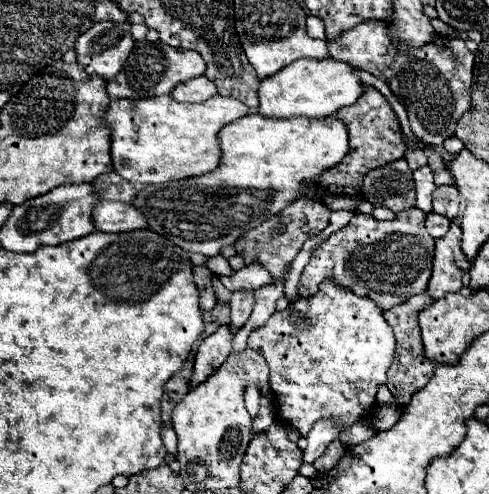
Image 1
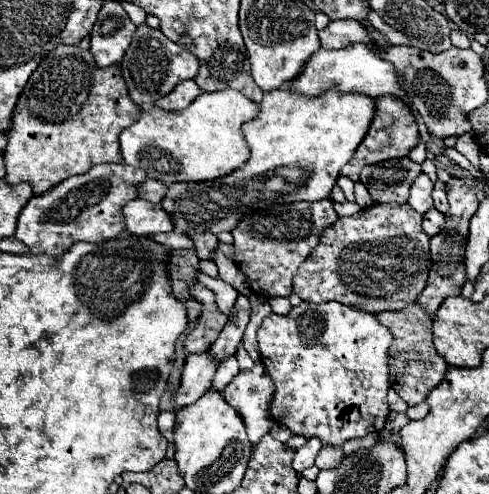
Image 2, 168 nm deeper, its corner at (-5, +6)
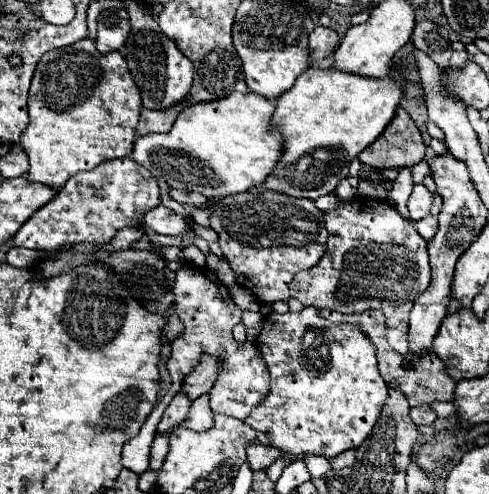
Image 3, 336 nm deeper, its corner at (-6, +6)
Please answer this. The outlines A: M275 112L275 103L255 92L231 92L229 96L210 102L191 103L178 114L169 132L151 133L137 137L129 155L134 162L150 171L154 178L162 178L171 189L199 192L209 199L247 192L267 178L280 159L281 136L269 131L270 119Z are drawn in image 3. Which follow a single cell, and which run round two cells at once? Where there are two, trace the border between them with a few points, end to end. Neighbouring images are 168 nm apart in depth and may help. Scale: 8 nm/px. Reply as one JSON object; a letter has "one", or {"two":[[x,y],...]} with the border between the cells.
{"A":"one"}

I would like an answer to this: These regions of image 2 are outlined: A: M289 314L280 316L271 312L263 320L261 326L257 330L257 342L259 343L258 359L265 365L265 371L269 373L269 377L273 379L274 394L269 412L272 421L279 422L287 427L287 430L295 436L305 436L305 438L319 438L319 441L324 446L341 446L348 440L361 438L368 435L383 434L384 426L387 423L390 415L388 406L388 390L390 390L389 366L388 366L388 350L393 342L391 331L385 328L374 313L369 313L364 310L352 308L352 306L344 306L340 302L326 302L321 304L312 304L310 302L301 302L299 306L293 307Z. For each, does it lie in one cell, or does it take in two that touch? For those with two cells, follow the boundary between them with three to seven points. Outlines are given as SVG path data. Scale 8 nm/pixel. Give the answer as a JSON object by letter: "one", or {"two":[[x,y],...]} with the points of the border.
{"A":"one"}

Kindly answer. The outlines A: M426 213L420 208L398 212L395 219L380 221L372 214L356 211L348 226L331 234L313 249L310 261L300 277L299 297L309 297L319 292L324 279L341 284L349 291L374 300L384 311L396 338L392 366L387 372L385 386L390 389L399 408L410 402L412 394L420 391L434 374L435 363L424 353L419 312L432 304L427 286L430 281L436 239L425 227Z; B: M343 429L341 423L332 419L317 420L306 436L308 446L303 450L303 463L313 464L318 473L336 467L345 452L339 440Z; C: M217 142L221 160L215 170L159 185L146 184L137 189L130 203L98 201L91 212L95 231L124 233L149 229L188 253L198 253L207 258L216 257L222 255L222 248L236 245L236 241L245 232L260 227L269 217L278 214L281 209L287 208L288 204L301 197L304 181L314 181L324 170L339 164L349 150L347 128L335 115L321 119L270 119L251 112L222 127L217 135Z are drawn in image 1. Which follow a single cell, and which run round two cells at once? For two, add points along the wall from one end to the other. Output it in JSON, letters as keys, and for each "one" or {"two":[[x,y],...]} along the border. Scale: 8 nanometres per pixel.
{"A":{"two":[[426,289],[418,294],[409,295],[402,302],[384,311]]},"B":{"two":[[338,439],[334,439],[313,463]]},"C":{"two":[[128,203],[145,217],[148,228]]}}

